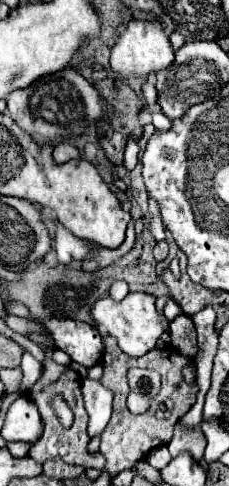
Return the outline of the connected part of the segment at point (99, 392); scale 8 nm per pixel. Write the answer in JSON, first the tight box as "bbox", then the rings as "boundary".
{"bbox":[82,378,112,436],"boundary":[[[84,378],[82,380],[82,396],[84,396],[84,406],[90,416],[88,424],[88,436],[100,436],[110,420],[112,412],[112,396],[106,392],[106,388],[98,380]]]}

